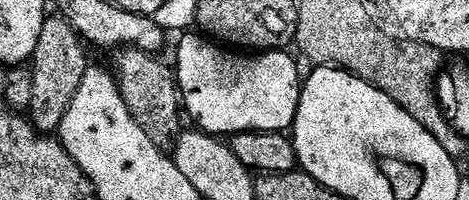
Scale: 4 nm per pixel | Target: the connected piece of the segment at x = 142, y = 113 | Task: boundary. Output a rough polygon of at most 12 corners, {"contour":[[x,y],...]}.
{"contour":[[136,48],[113,53],[128,114],[159,150],[180,135],[173,67]]}

